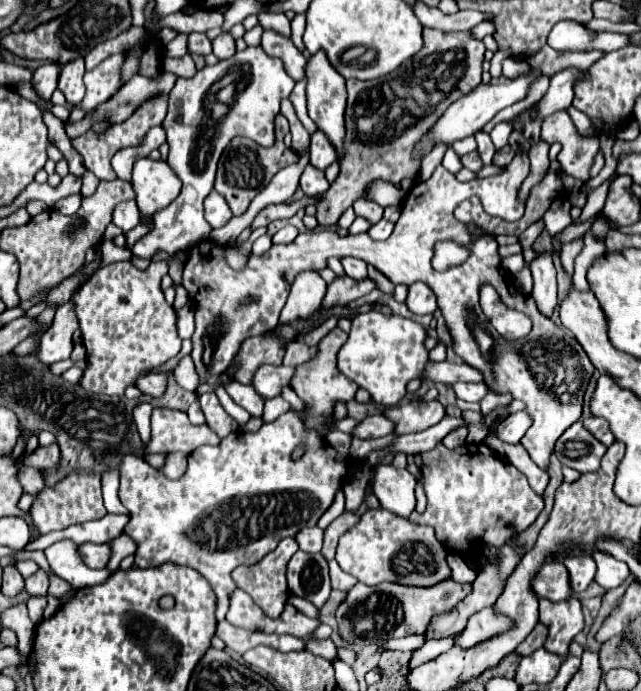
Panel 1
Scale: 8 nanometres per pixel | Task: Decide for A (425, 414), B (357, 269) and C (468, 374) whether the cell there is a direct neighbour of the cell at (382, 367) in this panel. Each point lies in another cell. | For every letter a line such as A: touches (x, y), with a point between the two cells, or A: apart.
A: touches (389, 406)
B: apart
C: touches (424, 369)

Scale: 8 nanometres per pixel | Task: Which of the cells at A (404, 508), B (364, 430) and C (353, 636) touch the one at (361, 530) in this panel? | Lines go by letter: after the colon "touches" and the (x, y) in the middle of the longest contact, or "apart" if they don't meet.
A: touches (394, 513)
B: apart
C: touches (403, 584)

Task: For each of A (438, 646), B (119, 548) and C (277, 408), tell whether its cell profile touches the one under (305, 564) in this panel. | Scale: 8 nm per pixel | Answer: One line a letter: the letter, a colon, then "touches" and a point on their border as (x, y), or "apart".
A: apart
B: apart
C: apart

